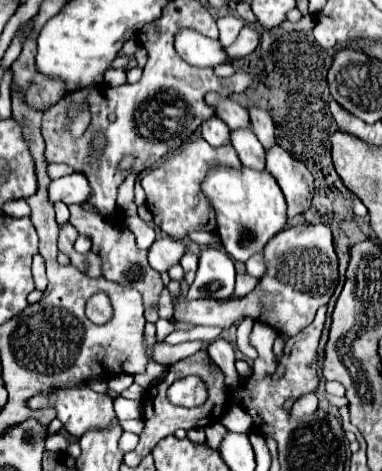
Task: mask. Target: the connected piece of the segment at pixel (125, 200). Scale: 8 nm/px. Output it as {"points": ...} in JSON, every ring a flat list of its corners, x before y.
{"points":[[129,173,129,175,125,177,125,181,121,183,121,187,119,187,119,197,117,197,117,201,119,201,119,209,121,209,125,215,135,215,135,213,137,213,137,207,135,207,135,203,133,203,133,183,135,183,135,179,137,179,137,175,135,175,135,173]]}

